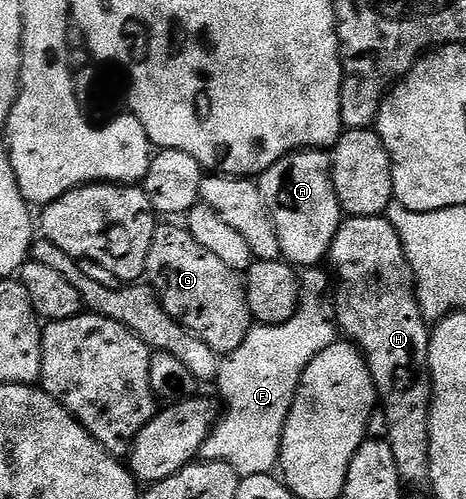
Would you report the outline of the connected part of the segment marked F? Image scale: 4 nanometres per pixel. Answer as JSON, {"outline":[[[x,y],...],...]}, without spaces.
{"outline":[[[314,267],[300,274],[301,302],[295,315],[291,315],[287,323],[254,324],[249,330],[247,339],[243,339],[243,347],[239,347],[222,360],[215,388],[221,392],[220,404],[223,408],[220,410],[217,424],[213,426],[213,433],[201,444],[200,460],[227,463],[237,472],[238,478],[273,473],[278,468],[281,459],[283,427],[287,423],[287,415],[291,411],[291,403],[297,393],[303,371],[307,363],[311,363],[311,359],[319,355],[319,351],[327,351],[327,347],[331,347],[339,340],[339,330],[330,310],[326,306],[325,309],[321,306],[324,301],[326,304],[327,294],[331,289],[330,278],[328,281],[323,270],[324,268]]]}

